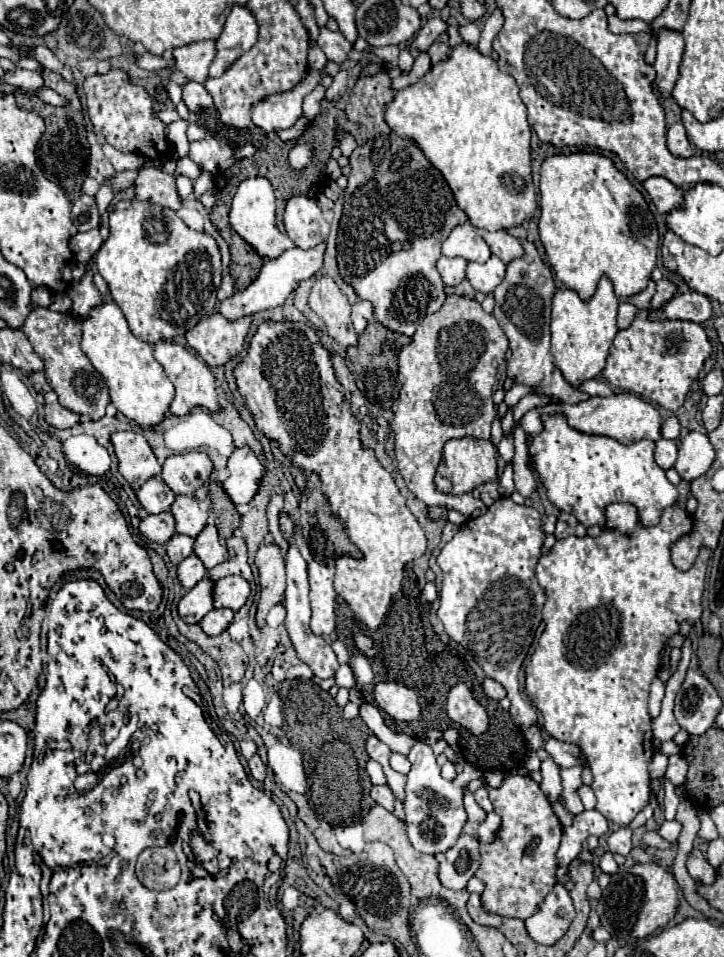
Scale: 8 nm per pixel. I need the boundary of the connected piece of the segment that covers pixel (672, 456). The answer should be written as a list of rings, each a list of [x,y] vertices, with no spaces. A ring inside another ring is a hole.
[[[658,439],[654,459],[662,469],[672,469],[676,463],[676,441],[670,439]]]

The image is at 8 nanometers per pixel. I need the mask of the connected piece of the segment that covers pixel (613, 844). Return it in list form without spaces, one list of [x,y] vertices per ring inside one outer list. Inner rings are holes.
[[[622,827],[618,831],[614,831],[610,837],[608,837],[608,849],[612,853],[618,853],[618,855],[628,855],[632,851],[632,829],[630,827]]]

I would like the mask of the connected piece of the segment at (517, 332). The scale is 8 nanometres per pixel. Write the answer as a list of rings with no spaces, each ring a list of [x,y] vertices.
[[[524,241],[522,247],[524,255],[508,265],[504,281],[494,289],[494,317],[506,333],[512,351],[512,359],[508,361],[508,377],[518,385],[532,387],[536,395],[550,395],[556,401],[580,403],[588,399],[588,395],[564,381],[560,371],[554,367],[550,353],[550,307],[556,291],[552,271],[540,259],[530,241]]]

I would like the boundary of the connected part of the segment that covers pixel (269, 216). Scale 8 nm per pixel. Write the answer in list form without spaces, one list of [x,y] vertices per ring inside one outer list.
[[[254,177],[254,179],[246,179],[238,185],[238,191],[232,199],[232,207],[230,207],[230,225],[232,229],[246,241],[250,243],[250,247],[254,247],[254,251],[258,251],[258,255],[262,259],[276,259],[278,255],[282,255],[286,249],[292,249],[294,243],[288,239],[288,235],[284,235],[278,227],[276,227],[276,197],[274,197],[274,189],[270,185],[268,179],[264,177]]]

